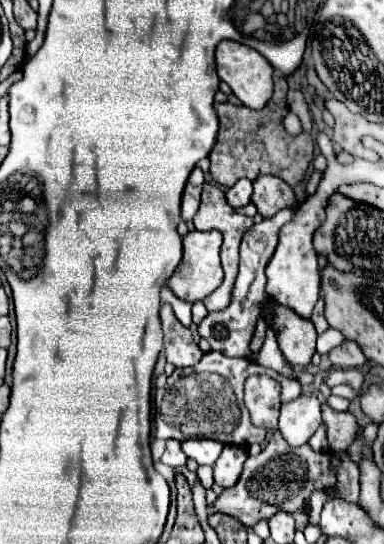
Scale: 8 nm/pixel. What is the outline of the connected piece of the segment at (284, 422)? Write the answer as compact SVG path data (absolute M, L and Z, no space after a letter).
M301 393L289 403L281 403L279 431L291 443L299 447L307 443L321 423L321 403L315 393Z

